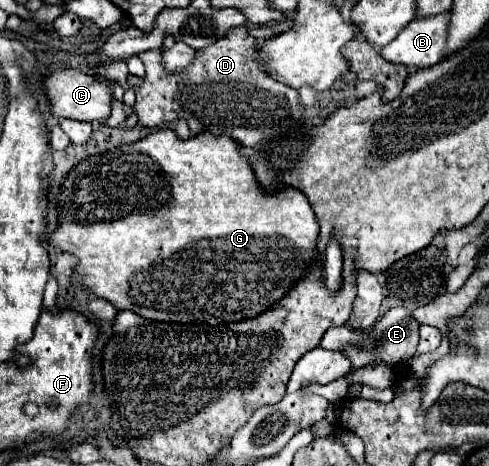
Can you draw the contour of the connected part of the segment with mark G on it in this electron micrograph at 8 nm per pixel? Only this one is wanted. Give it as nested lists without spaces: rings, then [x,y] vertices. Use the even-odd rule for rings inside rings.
[[[164,129],[156,131],[142,141],[124,145],[120,149],[92,155],[78,163],[68,177],[62,181],[62,193],[58,197],[58,209],[60,209],[60,227],[54,235],[48,237],[48,241],[54,247],[60,247],[66,253],[72,253],[80,259],[74,275],[82,277],[82,283],[92,289],[98,297],[114,303],[120,311],[130,309],[144,319],[154,321],[172,321],[172,323],[206,323],[206,325],[222,325],[222,323],[236,323],[242,319],[252,319],[268,311],[274,303],[284,299],[284,295],[290,293],[294,283],[298,283],[308,271],[316,265],[320,265],[320,251],[316,247],[318,241],[318,221],[316,215],[308,203],[308,199],[294,187],[282,187],[274,193],[266,193],[258,187],[258,181],[254,181],[254,169],[250,167],[248,157],[240,153],[240,143],[226,135],[212,135],[212,133],[200,133],[186,141],[182,141],[174,131]]]

